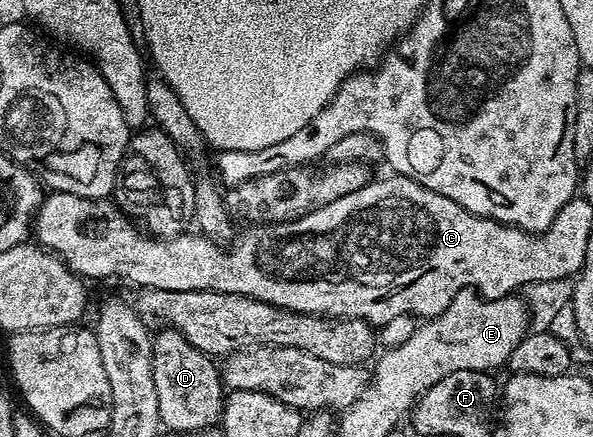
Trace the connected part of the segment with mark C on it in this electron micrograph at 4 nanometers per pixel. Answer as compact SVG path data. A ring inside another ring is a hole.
M388 174L388 179L376 178L365 189L357 189L357 193L349 193L345 197L337 197L337 201L329 201L329 205L321 205L321 209L313 209L313 213L305 213L305 217L294 219L288 223L268 223L266 225L251 225L241 230L234 236L238 246L234 247L233 255L223 257L220 255L220 247L200 233L182 233L175 238L160 241L151 235L144 233L138 226L133 225L132 220L117 209L116 204L110 198L86 199L77 197L73 193L64 191L51 191L44 198L39 210L35 212L33 220L33 235L40 247L46 248L52 254L59 256L68 270L75 275L87 279L111 279L116 275L119 279L128 279L136 283L139 289L165 289L166 291L224 291L234 295L248 295L254 299L260 299L266 303L272 303L275 307L283 307L287 311L299 311L303 315L317 315L329 319L361 319L372 325L382 325L393 321L393 317L409 315L426 321L440 315L451 304L453 297L457 297L459 291L474 289L484 299L504 299L505 296L518 292L527 284L539 279L537 273L537 245L540 236L528 233L520 227L508 227L505 223L498 223L496 219L486 219L480 215L469 213L455 201L449 201L449 197L441 197L441 193L433 193L431 189L425 189L417 181L407 179L403 175Z

